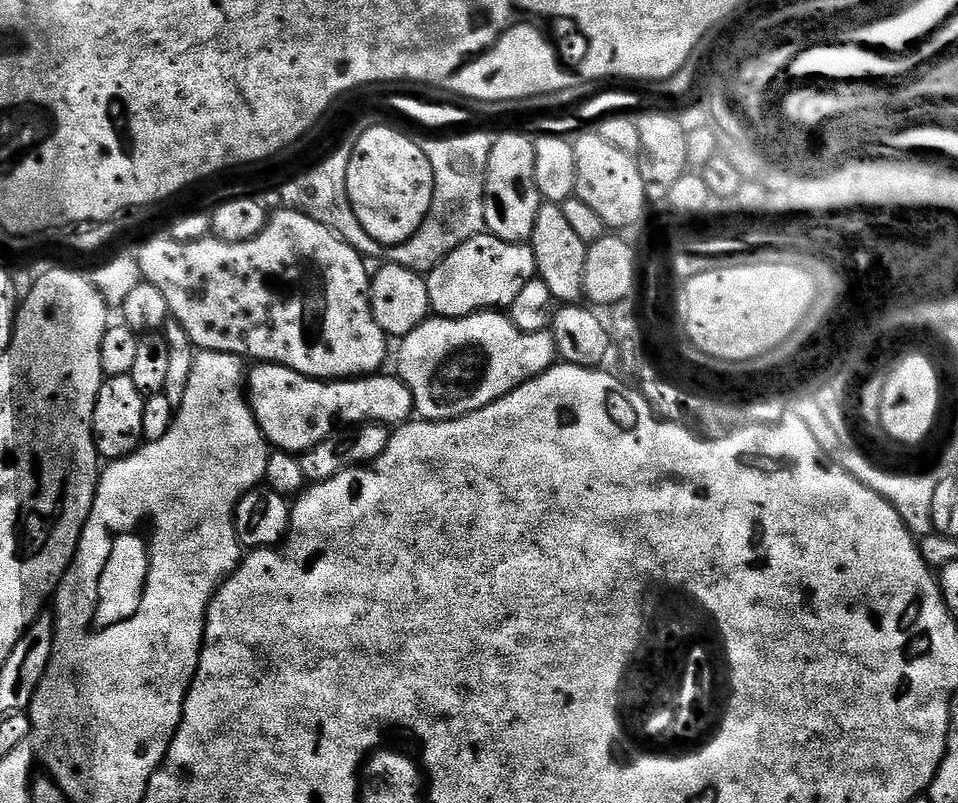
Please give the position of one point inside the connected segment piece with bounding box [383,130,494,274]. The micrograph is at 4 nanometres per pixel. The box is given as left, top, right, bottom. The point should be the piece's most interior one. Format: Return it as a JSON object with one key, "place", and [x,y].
{"place":[456,213]}

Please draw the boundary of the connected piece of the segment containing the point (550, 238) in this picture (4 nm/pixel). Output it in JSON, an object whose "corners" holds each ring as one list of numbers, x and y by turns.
{"corners":[[541,203,530,247,536,259,538,279,546,282,553,301,561,305,577,303,584,296,588,245,582,242,582,238,578,238,578,233,570,227,570,222,566,222,566,214,562,214,560,205]]}

